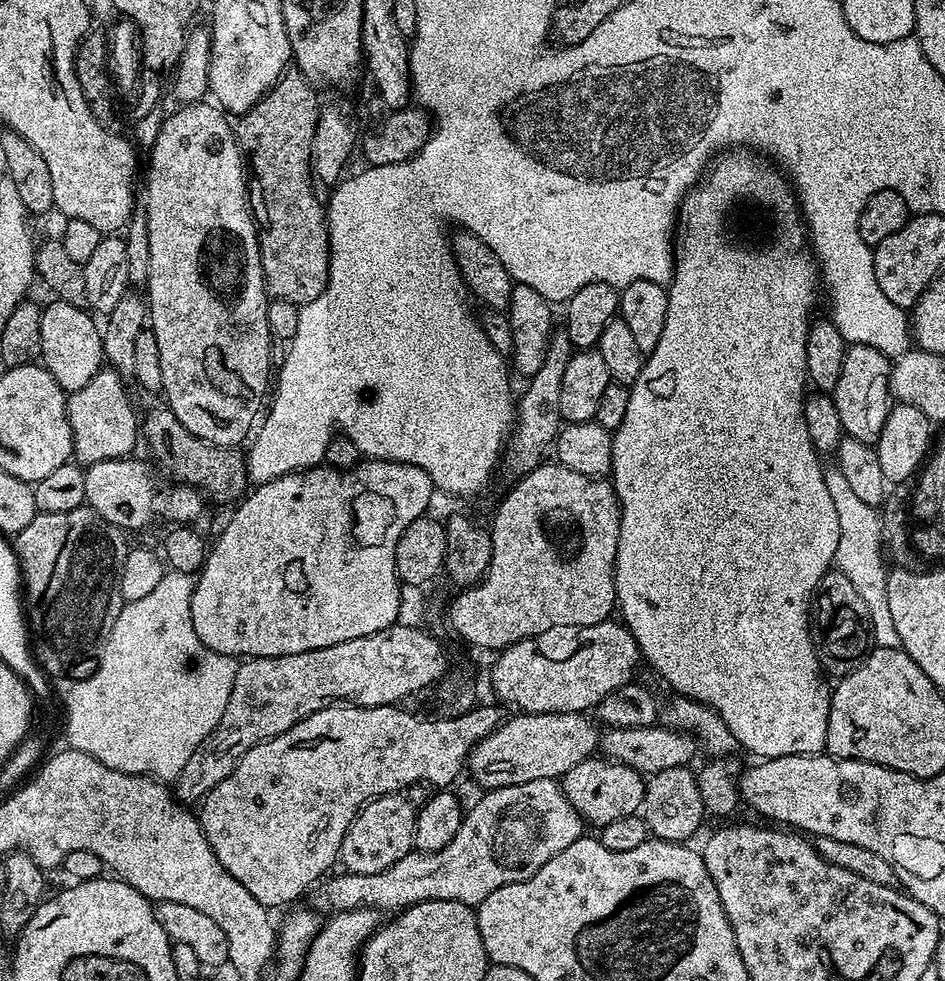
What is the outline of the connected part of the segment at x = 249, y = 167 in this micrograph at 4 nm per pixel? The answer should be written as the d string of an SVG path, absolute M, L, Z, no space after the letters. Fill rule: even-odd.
M299 70L285 71L273 88L234 124L236 141L244 156L248 204L252 208L252 217L256 219L256 237L262 258L265 289L271 299L283 300L289 295L288 284L292 284L290 299L297 306L314 302L314 298L326 290L328 281L326 208L312 189L312 143L322 107L321 101L316 101L316 92L317 89L308 83L308 79Z

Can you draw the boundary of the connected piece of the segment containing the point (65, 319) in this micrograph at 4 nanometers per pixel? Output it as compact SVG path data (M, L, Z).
M53 299L51 303L45 303L40 314L40 360L42 367L65 393L76 392L86 386L86 382L90 382L90 378L94 378L94 374L98 374L105 363L101 325L92 321L94 316L91 311L70 306L70 302L65 300Z

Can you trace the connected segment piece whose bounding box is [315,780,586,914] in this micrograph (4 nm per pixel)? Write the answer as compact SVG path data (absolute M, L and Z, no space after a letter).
M556 780L493 788L485 791L478 806L463 813L457 834L446 846L434 853L410 851L406 858L378 874L333 875L315 889L315 907L329 908L327 911L335 914L355 908L403 910L409 904L427 900L453 900L475 906L490 898L494 890L538 874L554 854L562 854L566 846L582 839L584 828L584 817L566 798Z

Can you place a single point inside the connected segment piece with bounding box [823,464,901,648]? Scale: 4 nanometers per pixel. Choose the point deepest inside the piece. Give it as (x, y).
(860, 555)

